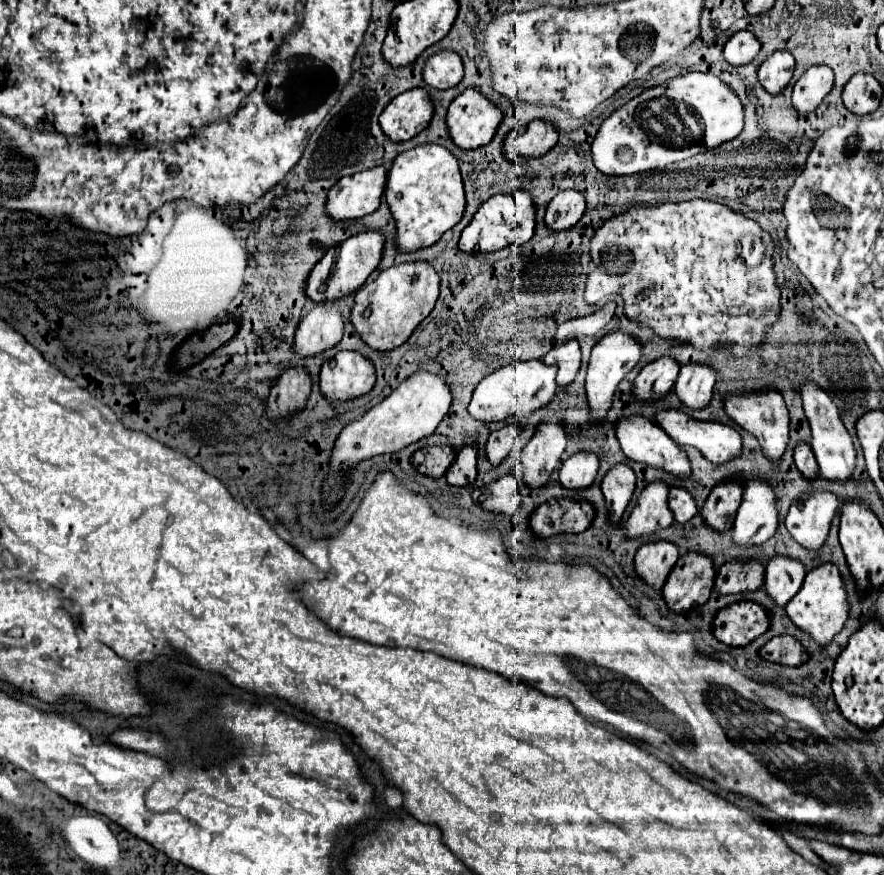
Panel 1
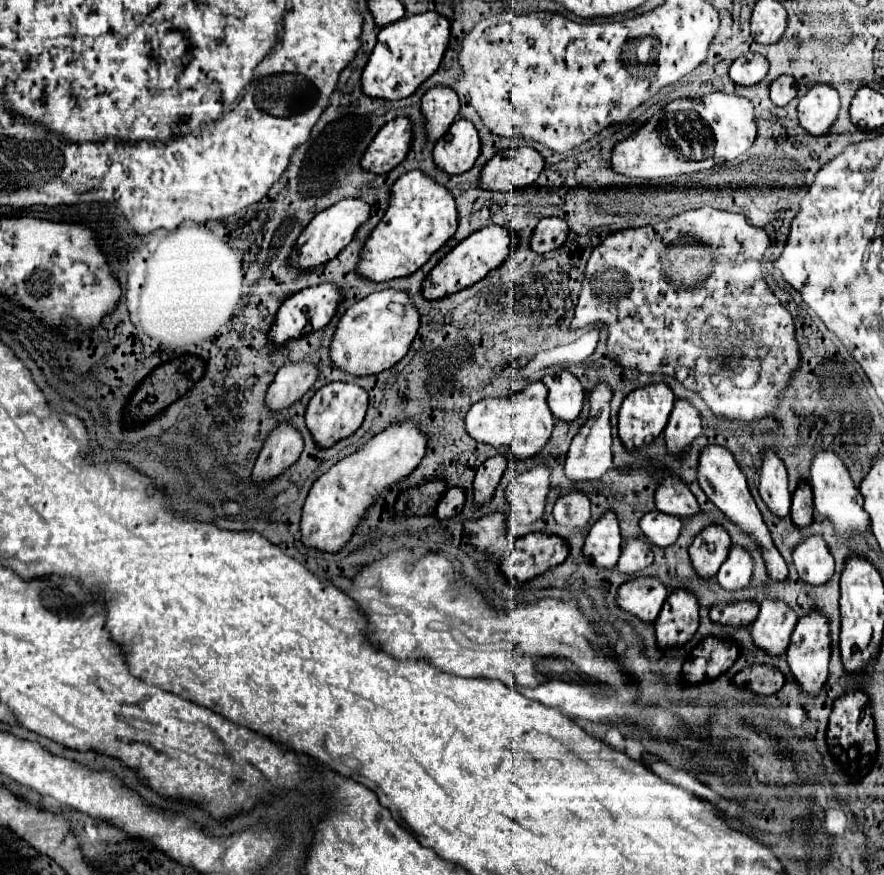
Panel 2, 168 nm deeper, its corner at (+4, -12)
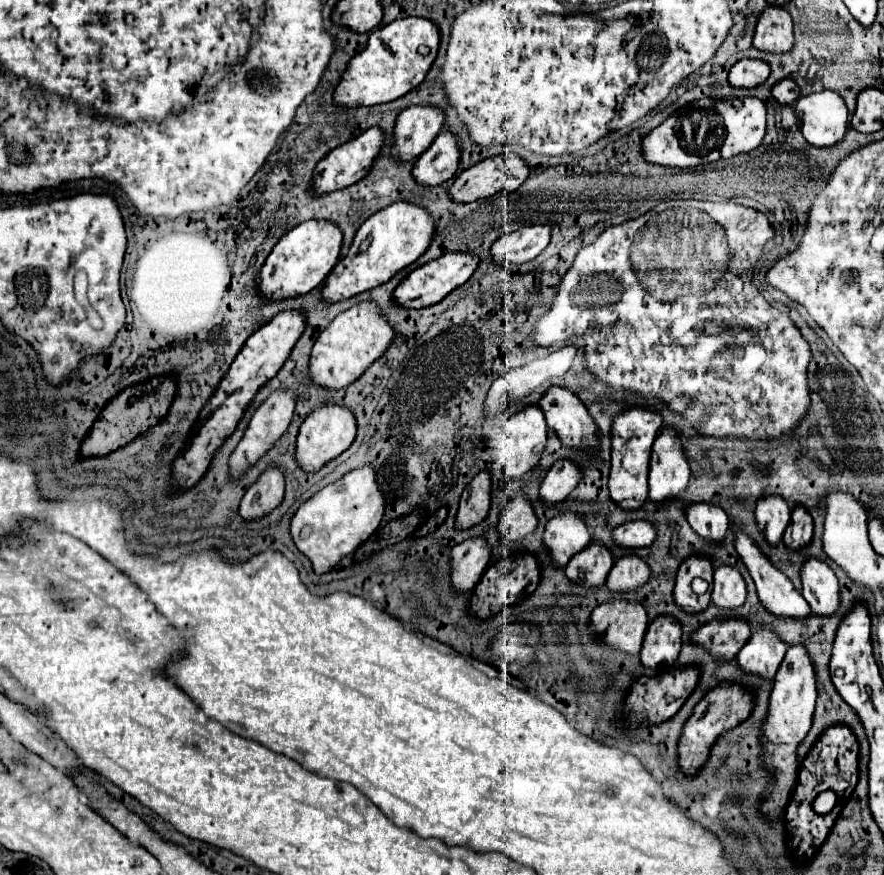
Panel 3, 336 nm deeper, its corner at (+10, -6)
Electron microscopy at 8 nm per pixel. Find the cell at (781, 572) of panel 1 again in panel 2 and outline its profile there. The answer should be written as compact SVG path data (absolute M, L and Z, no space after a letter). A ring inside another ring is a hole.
M765 599L757 621L751 625L753 645L765 651L769 657L785 657L797 615L781 601Z

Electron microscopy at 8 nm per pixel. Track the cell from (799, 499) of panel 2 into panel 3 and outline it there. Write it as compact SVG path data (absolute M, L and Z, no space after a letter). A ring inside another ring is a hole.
M795 505L791 511L791 523L783 533L783 543L789 549L799 549L811 541L813 519L803 505Z

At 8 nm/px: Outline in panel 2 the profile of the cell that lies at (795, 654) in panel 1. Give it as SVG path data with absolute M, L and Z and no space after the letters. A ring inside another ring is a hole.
M749 665L743 671L739 671L731 683L733 685L745 685L755 695L775 695L783 687L783 675L777 667L769 665Z

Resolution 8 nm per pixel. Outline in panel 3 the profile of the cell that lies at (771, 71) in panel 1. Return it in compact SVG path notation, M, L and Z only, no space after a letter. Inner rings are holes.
M781 79L771 87L771 95L781 103L781 105L791 105L799 97L799 87L793 79Z

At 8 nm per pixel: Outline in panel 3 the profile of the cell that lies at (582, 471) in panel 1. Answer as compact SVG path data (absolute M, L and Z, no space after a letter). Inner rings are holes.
M565 509L553 515L545 527L545 545L551 551L551 557L557 565L567 565L567 561L585 549L591 541L589 529L583 515Z

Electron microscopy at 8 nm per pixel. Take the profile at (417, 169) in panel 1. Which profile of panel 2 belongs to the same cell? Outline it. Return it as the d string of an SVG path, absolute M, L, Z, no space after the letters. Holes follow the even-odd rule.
M409 171L393 185L389 209L365 241L361 263L357 263L357 275L375 283L409 277L425 265L429 257L455 235L455 231L457 207L453 195L421 171Z

